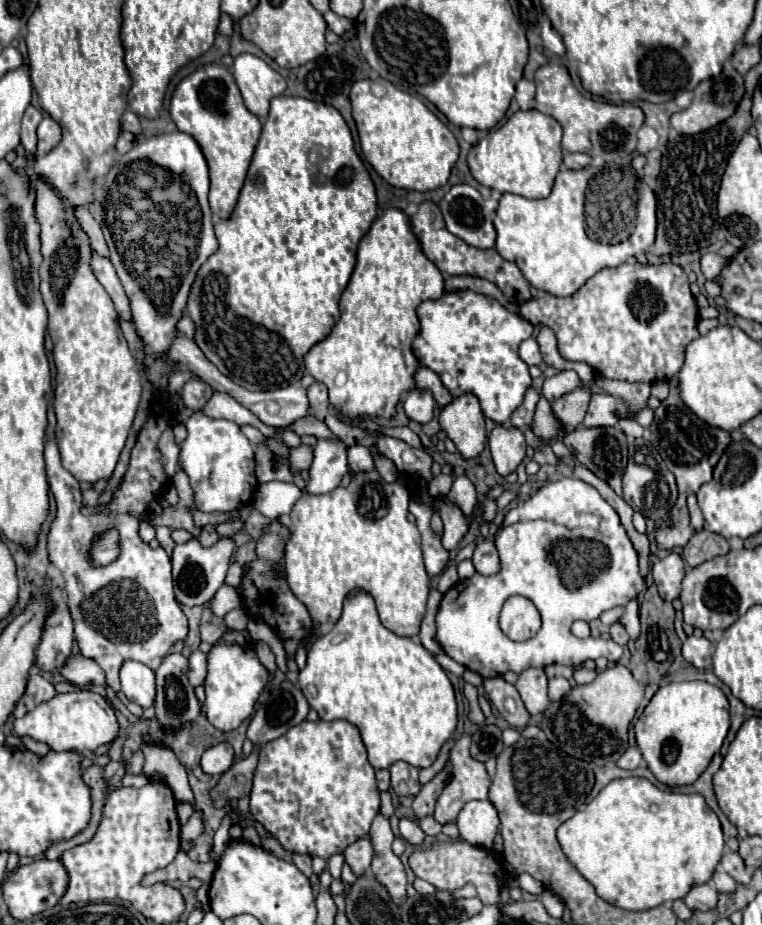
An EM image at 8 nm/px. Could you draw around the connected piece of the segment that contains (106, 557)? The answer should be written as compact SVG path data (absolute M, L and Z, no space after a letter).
M110 530L108 534L96 540L94 548L90 550L90 558L96 566L106 566L114 562L116 556L118 556L118 532Z

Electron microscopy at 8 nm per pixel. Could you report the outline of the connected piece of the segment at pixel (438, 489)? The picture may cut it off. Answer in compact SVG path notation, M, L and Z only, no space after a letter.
M440 474L433 479L428 484L429 494L435 498L436 496L445 496L450 491L453 483L453 476L447 474Z

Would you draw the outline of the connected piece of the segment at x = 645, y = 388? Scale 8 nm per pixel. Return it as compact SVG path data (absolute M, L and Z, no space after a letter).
M598 378L598 386L612 396L620 396L626 402L626 406L630 408L630 418L634 416L636 410L640 410L648 402L648 396L650 396L650 384L646 384L646 382Z

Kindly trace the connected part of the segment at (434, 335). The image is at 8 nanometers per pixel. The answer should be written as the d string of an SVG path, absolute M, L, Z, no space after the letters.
M472 290L444 292L436 300L422 302L416 314L420 320L420 332L412 342L412 350L418 362L436 372L454 398L472 392L478 398L486 418L492 418L496 424L508 422L510 414L522 404L526 388L532 384L528 364L518 356L518 346L522 340L532 336L534 326L522 316L508 312L498 300L492 300L490 296L480 296Z

